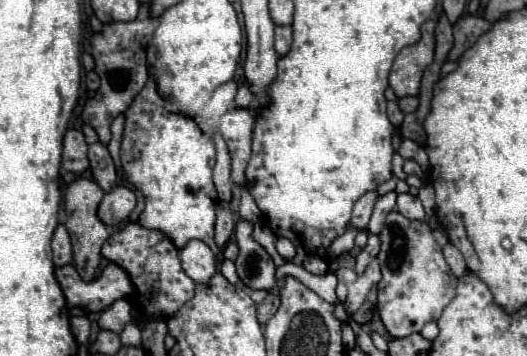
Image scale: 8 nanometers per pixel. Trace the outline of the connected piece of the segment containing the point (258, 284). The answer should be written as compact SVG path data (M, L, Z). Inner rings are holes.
M240 219L234 235L240 249L238 259L236 259L236 271L238 271L240 281L252 291L256 289L272 291L276 285L276 277L274 277L276 267L270 255L266 253L266 249L254 241L252 223Z

